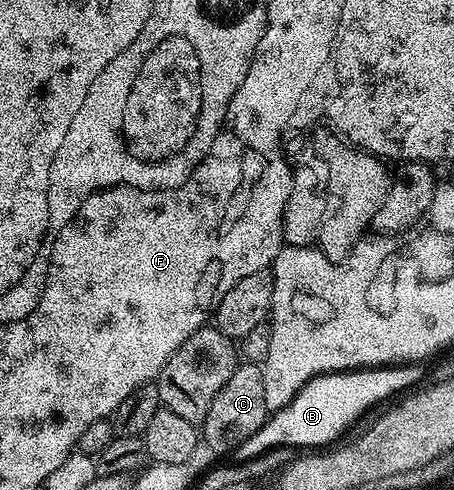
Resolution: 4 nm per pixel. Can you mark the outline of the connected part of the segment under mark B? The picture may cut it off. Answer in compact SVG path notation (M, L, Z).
M417 363L403 365L382 365L378 368L353 369L347 372L333 372L327 375L317 375L300 388L299 393L287 403L273 412L267 422L256 432L251 432L236 449L233 457L237 462L243 463L261 457L272 450L289 449L288 447L300 447L296 449L320 449L334 442L362 413L366 412L376 403L398 393L405 392L408 388L417 386L423 378Z

